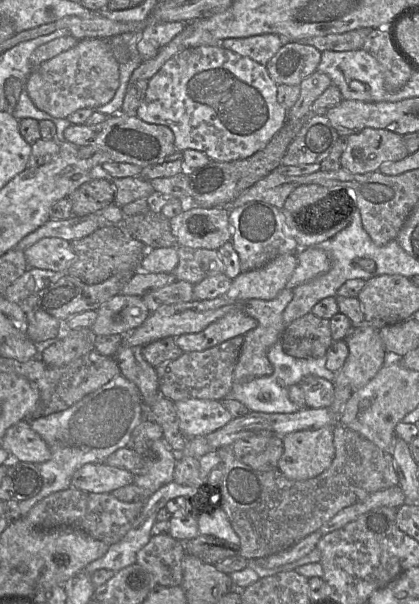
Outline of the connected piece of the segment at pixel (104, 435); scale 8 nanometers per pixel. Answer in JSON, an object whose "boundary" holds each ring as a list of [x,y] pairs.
{"boundary":[[[119,374],[69,408],[28,421],[48,445],[51,458],[38,464],[43,479],[41,490],[35,496],[19,501],[21,518],[45,497],[71,487],[72,476],[83,465],[105,463],[111,454],[129,447],[132,433],[142,419],[143,401],[138,387]]]}

